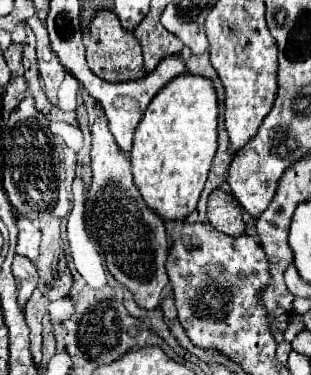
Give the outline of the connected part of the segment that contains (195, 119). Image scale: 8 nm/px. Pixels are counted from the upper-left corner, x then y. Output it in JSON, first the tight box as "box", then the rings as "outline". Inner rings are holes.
{"box":[131,74,217,220],"outline":[[[181,74],[167,84],[147,106],[135,128],[131,174],[145,204],[169,220],[185,220],[199,202],[215,150],[217,150],[217,94],[211,80]]]}

